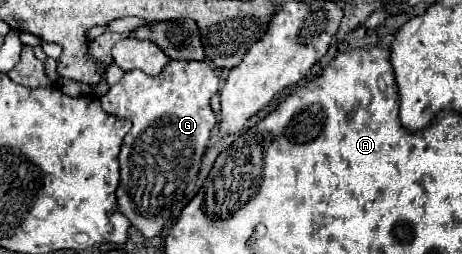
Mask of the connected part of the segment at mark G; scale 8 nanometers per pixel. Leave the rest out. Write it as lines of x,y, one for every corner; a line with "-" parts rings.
170,60
170,64
158,76
142,74
142,70
126,72
118,84
114,84
104,96
100,96
102,108
108,114
132,122
132,130
126,134
120,150
120,184
116,190
116,198
118,210
144,238
154,238
162,232
166,218
172,214
172,210
178,204
184,204
188,182
196,180
200,160
210,138
210,130
216,126
216,116
210,108
210,98
216,92
218,76
206,62

